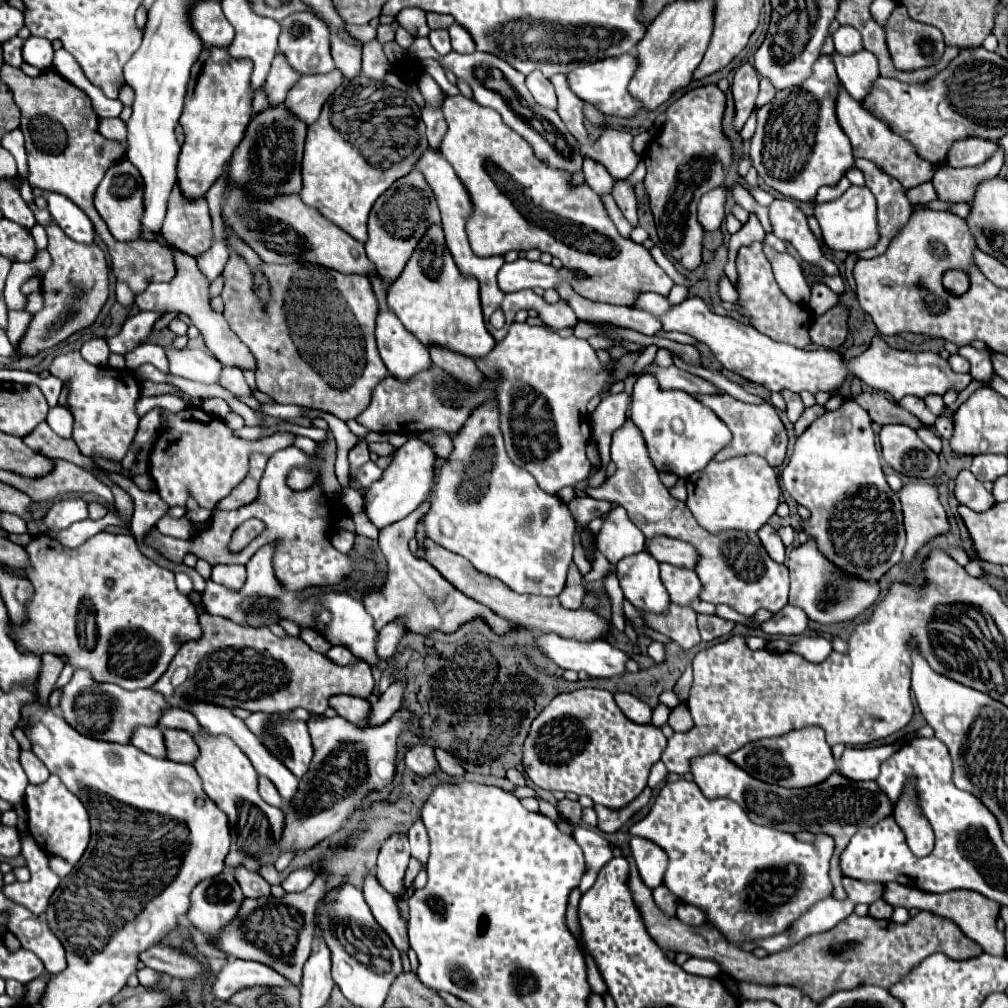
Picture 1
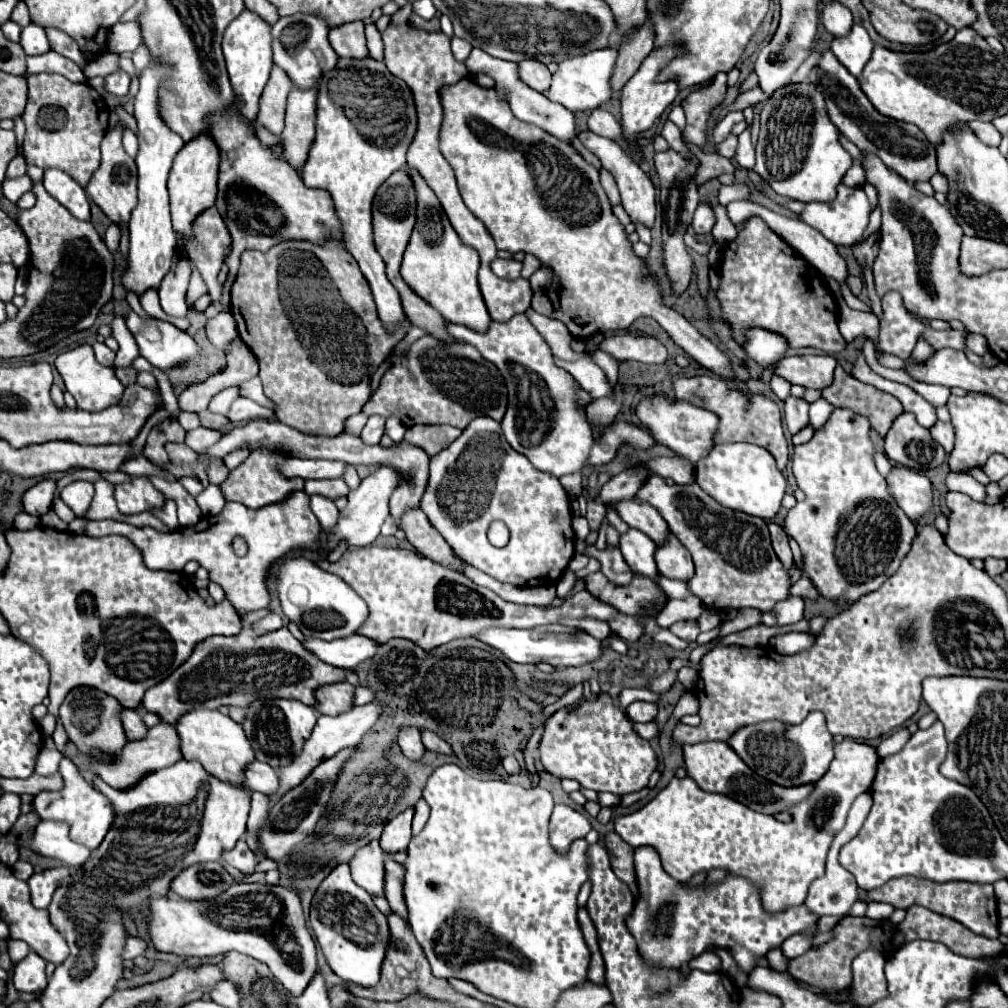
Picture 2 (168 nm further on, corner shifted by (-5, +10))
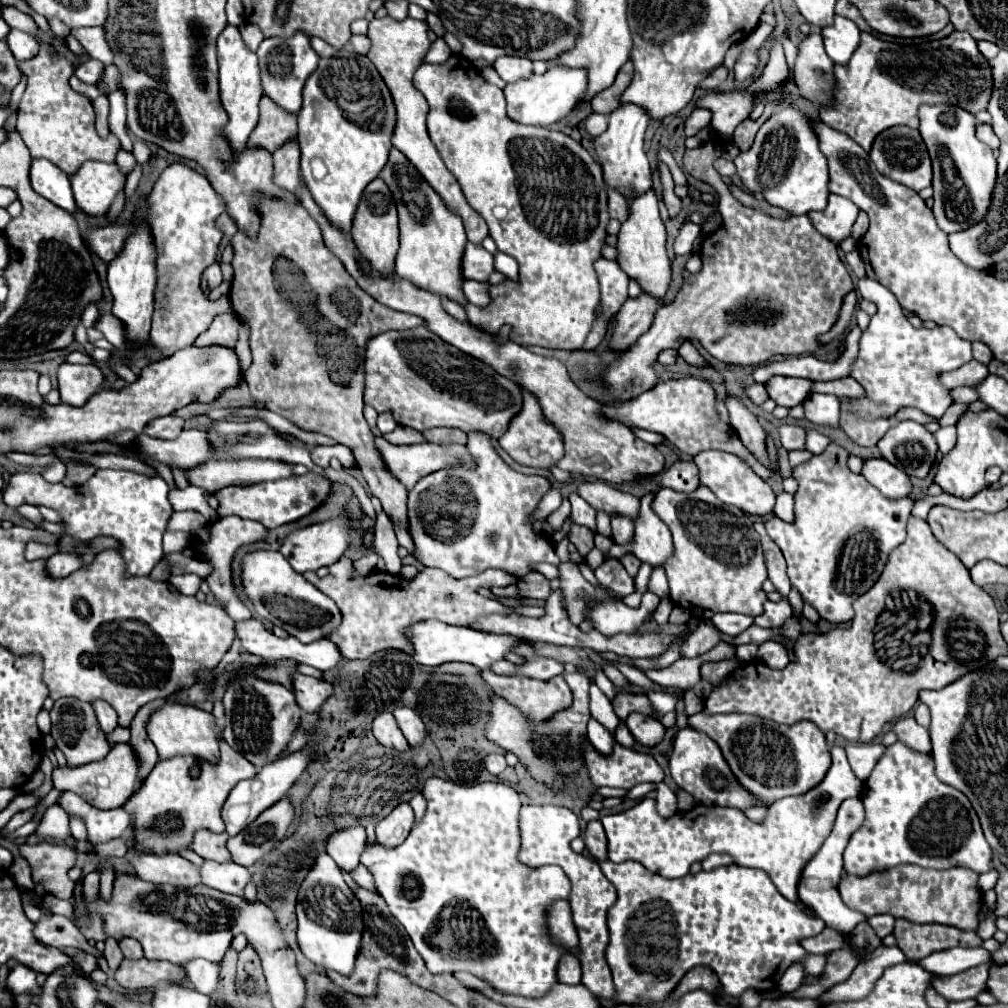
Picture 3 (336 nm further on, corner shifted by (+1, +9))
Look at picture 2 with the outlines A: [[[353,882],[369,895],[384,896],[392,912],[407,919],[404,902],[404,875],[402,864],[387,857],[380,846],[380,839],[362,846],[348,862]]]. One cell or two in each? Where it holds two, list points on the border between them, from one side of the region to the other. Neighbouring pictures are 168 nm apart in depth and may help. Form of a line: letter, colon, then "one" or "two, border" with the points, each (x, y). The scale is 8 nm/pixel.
A: two, border (387, 857), (383, 861), (384, 895)

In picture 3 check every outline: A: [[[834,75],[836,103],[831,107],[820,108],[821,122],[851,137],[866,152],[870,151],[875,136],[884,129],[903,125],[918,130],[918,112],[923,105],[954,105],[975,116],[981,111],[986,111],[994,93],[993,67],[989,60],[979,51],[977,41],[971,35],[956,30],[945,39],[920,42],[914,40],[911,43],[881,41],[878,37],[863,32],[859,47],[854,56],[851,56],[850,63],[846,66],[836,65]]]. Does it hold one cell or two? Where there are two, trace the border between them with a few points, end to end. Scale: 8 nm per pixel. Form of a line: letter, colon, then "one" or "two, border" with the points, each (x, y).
A: one

